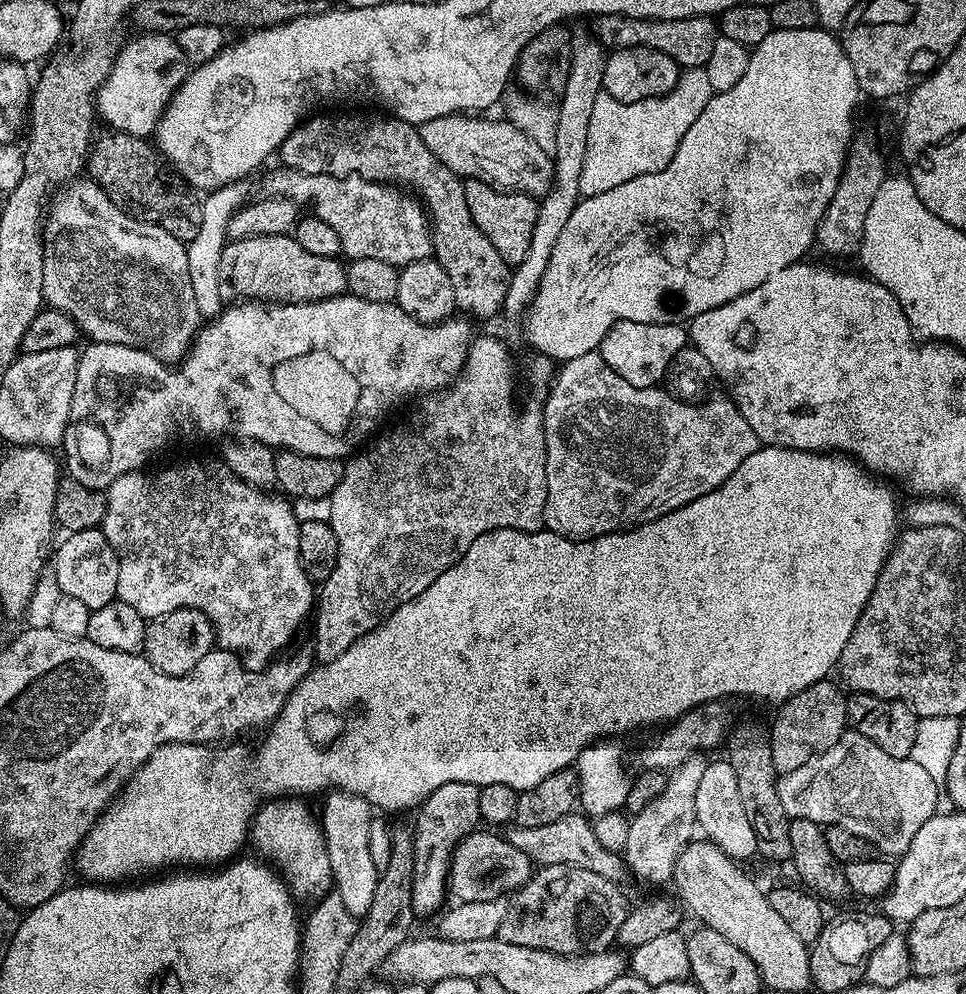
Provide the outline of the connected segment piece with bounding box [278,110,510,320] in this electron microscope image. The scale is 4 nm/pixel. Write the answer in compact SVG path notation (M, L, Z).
M344 110L341 116L316 116L312 114L303 122L296 125L296 129L288 135L278 149L279 163L286 168L293 168L306 174L318 174L319 176L361 176L363 180L377 182L400 182L396 180L413 180L420 187L419 195L430 213L430 227L432 230L432 250L434 259L446 270L450 278L450 286L454 286L454 298L457 309L469 317L477 316L480 320L488 320L491 316L501 315L506 292L508 290L508 278L510 266L494 250L494 245L482 230L474 222L470 214L470 206L466 206L466 194L464 193L464 180L455 176L441 160L426 146L420 137L420 129L415 124L408 124L399 120L397 116L376 114L380 116L363 116L360 110Z

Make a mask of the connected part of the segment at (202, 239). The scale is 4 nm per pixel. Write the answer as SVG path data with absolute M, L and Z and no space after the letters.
M237 182L209 191L202 200L202 226L199 227L198 234L186 244L190 282L194 286L194 302L198 302L198 310L204 318L217 317L226 307L222 294L218 294L218 262L222 262L222 250L228 240L230 218L236 209L245 203L244 186L243 183Z

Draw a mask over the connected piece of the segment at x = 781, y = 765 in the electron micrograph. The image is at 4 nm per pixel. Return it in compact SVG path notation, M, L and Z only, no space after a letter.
M825 678L814 682L814 686L806 686L806 690L779 705L777 712L780 713L770 727L772 757L777 773L783 774L798 770L798 766L806 766L806 762L830 750L830 746L834 746L834 742L838 742L838 738L849 727L848 696L839 683L831 684L830 681Z

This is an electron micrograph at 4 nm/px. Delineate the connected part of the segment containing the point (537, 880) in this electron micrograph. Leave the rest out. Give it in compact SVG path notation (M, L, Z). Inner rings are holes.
M569 864L543 865L533 871L531 878L511 897L506 918L502 918L499 939L514 942L514 946L544 948L548 952L561 952L564 956L574 956L585 952L602 952L611 949L616 941L616 931L630 909L629 901L624 901L620 893L621 885L608 880L594 870L586 870Z

